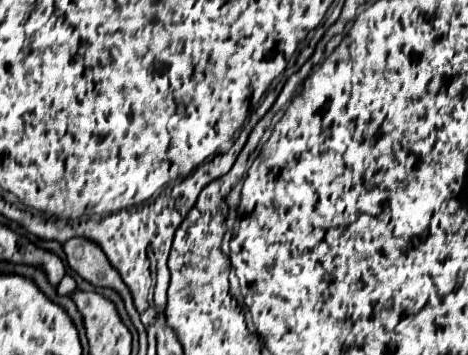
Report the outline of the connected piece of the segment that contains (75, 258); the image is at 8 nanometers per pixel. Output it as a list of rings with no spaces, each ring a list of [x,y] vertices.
[[[73,237],[63,245],[63,249],[65,249],[71,269],[75,269],[85,281],[89,281],[97,287],[117,289],[121,293],[121,297],[125,299],[127,313],[129,313],[129,289],[123,283],[117,269],[109,263],[103,249],[95,241],[87,239],[87,237]]]

